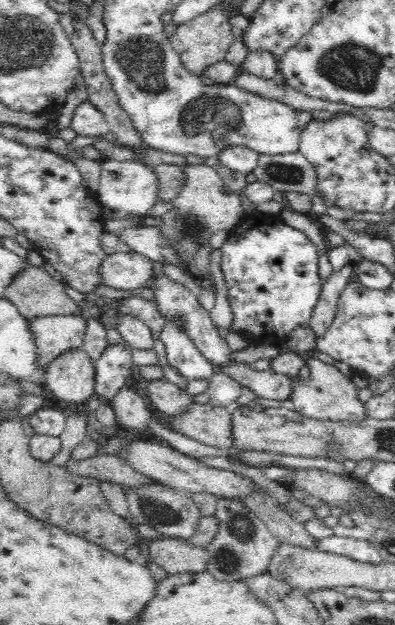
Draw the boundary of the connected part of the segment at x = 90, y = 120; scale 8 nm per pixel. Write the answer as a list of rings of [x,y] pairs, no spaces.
[[[82,101],[72,111],[72,123],[70,129],[78,137],[104,137],[110,133],[110,127],[106,123],[106,115],[98,111],[90,101]]]

